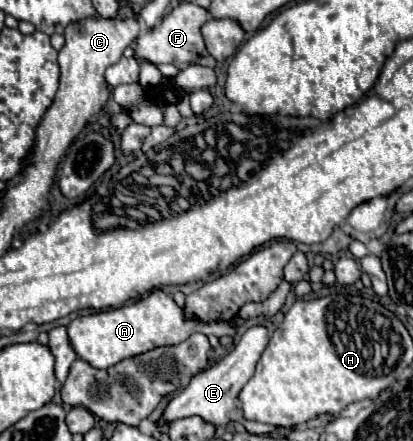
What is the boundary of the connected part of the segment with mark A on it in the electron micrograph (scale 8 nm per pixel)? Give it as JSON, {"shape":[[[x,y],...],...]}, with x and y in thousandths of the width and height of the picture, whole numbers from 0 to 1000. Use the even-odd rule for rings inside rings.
{"shape":[[[378,655],[358,673],[329,683],[329,687],[286,696],[286,701],[194,714],[165,737],[165,764],[174,773],[184,805],[194,814],[223,823],[237,837],[262,837],[262,832],[291,823],[295,814],[354,800],[373,787],[441,778],[475,751],[494,755],[494,760],[533,764],[528,732],[508,732],[508,737],[504,732],[455,732],[441,714],[441,701],[392,655]]]}

